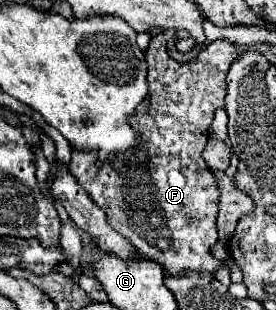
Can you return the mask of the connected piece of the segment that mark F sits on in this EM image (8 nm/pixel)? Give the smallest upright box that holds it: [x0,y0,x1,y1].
[69,29,237,277]

